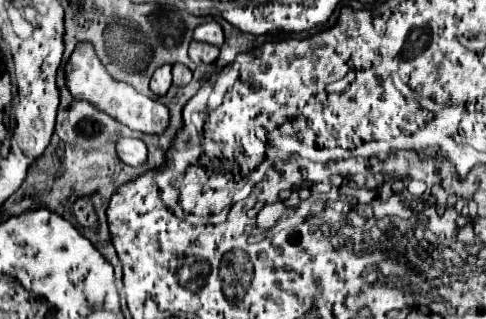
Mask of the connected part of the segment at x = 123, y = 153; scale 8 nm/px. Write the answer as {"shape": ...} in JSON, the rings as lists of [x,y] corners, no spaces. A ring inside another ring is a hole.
{"shape":[[[132,137],[120,139],[116,149],[118,149],[118,157],[130,167],[138,167],[148,159],[148,147],[142,139],[132,139]]]}

